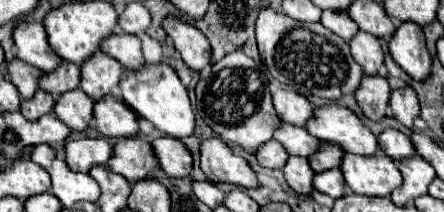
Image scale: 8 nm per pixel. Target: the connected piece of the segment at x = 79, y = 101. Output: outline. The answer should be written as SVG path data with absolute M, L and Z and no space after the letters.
M81 89L67 91L55 101L55 115L73 131L89 129L93 121L93 99Z

